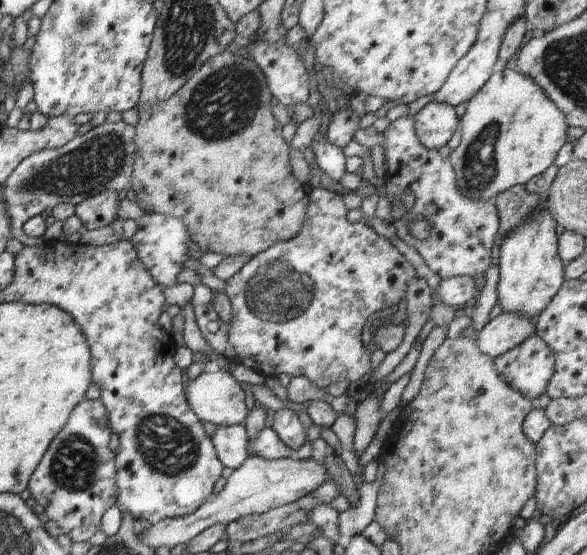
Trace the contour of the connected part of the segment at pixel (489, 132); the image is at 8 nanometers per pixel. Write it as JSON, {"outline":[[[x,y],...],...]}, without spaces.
{"outline":[[[498,66],[486,85],[468,101],[466,113],[460,122],[462,142],[451,151],[449,157],[456,173],[456,187],[466,197],[482,202],[493,201],[498,193],[510,187],[525,185],[532,177],[553,165],[558,151],[567,143],[569,127],[564,113],[546,97],[530,75],[503,66]]]}

